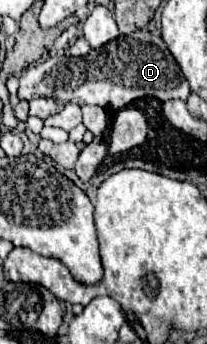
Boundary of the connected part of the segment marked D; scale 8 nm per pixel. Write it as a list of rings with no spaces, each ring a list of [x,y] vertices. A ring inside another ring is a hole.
[[[134,31],[130,35],[120,35],[118,39],[106,43],[102,49],[90,51],[88,57],[50,57],[42,63],[30,65],[22,73],[22,85],[18,89],[18,99],[30,101],[34,95],[44,95],[60,103],[76,105],[100,105],[110,109],[122,109],[134,99],[156,97],[160,101],[182,99],[190,95],[186,77],[180,73],[174,57],[168,53],[164,41],[150,31]],[[44,81],[44,93],[42,93]]]

